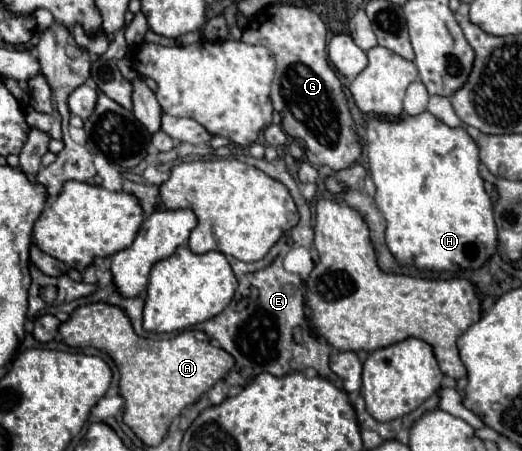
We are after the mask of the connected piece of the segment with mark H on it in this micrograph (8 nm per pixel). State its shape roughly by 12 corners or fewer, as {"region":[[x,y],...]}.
{"region":[[429,111],[369,119],[369,175],[397,261],[495,253],[479,149]]}

